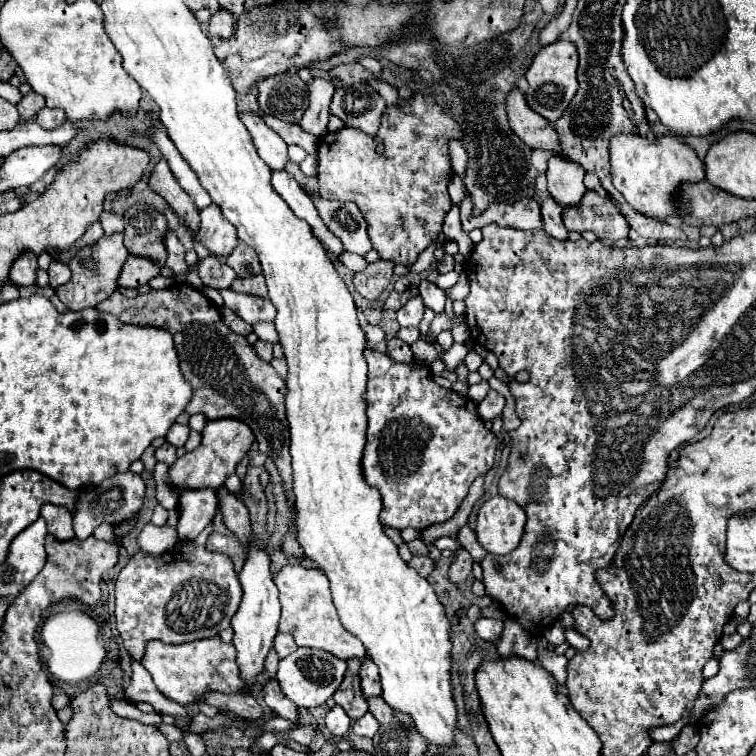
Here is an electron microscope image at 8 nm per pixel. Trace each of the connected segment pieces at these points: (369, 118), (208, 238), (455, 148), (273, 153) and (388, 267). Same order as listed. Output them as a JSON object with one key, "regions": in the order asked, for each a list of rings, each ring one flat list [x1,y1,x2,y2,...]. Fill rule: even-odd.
{"regions":[[[341,85,335,89,331,101,331,113,345,121,347,127,361,129,367,135,377,135,381,125,381,115,385,113,387,105,383,97,369,85]],[[211,203,209,207,201,209,201,223,197,239,217,257,227,257,233,247,237,247,237,231,235,227,223,217,221,207]],[[453,139,449,141,449,151,451,151,451,161,453,161,453,169,457,171,459,177,463,177,463,171,465,171,465,161,467,161,467,153,461,145,461,141]],[[241,113,239,117,245,123,245,127,249,129,251,137,253,137,253,143,255,143,255,147,259,151,259,157,273,171,285,171,285,165,289,163,287,143,275,131,271,131,265,125,261,115,257,115,257,113]],[[379,261,379,263,371,263,365,271,355,273,353,283,357,291,367,299,377,299,383,293,383,289,391,283,393,267,395,265,391,261]]]}

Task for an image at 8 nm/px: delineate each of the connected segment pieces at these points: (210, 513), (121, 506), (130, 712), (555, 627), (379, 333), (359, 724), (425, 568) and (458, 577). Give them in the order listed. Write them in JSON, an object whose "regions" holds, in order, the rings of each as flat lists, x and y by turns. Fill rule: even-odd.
{"regions":[[[189,489,179,499,179,525,181,541,193,541,215,517,217,495,213,489]],[[131,471,117,473,109,479,105,479,97,487,81,491,79,499,75,503,75,511,73,511,73,529,75,529,77,539,91,537,91,533,101,523,109,523,111,527,117,527,117,525,123,525,123,523,131,521,141,511,143,497,145,497,145,483,139,475,133,475]],[[109,697,109,707,113,709,113,713,117,713,119,717,125,717,125,719,135,719,135,721,141,721,141,723,151,723,151,725,159,725,161,723,161,715,159,713,145,715,143,711,139,711,135,707,135,703,131,703,127,699]],[[553,623,547,631,545,631,545,639,549,645,561,645,565,641,565,629,561,623]],[[357,309,357,316,367,341,377,344,385,339,384,331,377,326,369,325,361,310]],[[365,713,361,719,357,719,355,723,353,723,353,733,355,735,363,735,363,737,373,737,375,733,377,733,377,729,379,729,379,723,377,723,377,719,373,719,373,715,371,713]],[[413,555,411,561,409,561,409,567,417,569,417,573,421,573,423,577,427,577,433,569,433,561,429,555]],[[459,547,453,555,453,563,451,563,451,569,449,569,449,579,457,585,463,583,467,579,467,575,471,573,471,567,473,567,471,555,463,547]]]}

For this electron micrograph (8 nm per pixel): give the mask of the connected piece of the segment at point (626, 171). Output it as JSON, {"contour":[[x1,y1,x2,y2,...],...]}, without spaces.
{"contour":[[619,133,609,141,609,163,613,185,623,193,623,197,641,213,667,219,673,215,673,193,681,181,701,181,705,179,703,161,697,157,695,149,679,141,675,135,645,137,639,133]]}

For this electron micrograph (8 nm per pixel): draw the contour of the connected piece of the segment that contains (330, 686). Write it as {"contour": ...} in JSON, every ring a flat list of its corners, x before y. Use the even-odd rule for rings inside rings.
{"contour":[[299,647,295,653,291,653,289,657,279,661,279,671,277,671,277,681,281,691,293,699,293,703,297,703,297,707,317,707,323,705,329,697,333,697,333,693,337,691,337,687,343,681,343,673,347,669,347,663,343,659,337,659,335,655,321,651,321,649,305,649]]}

